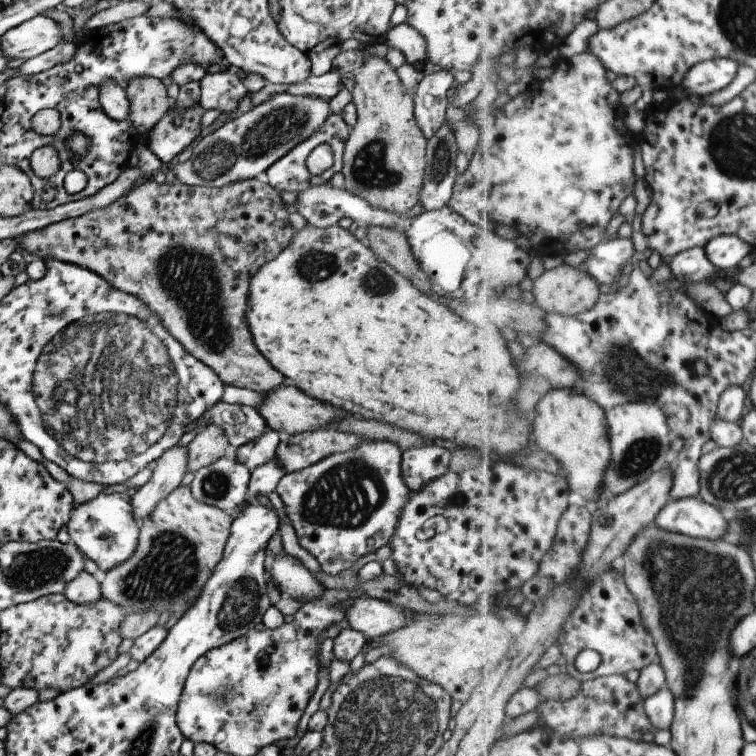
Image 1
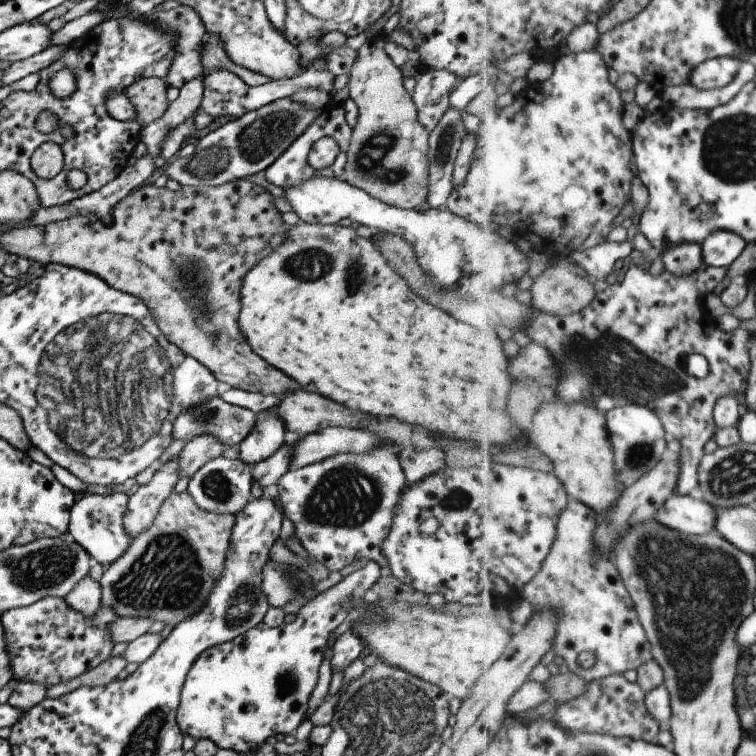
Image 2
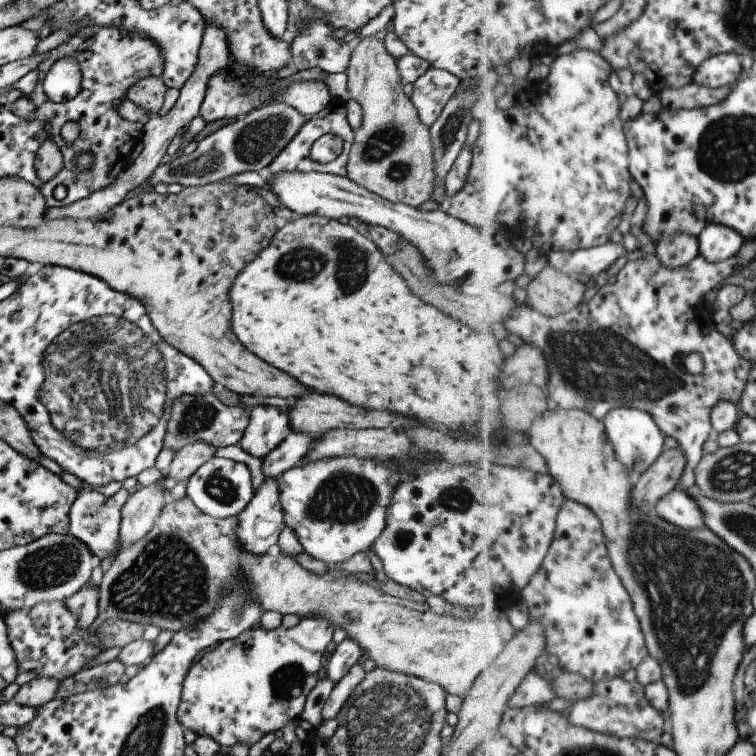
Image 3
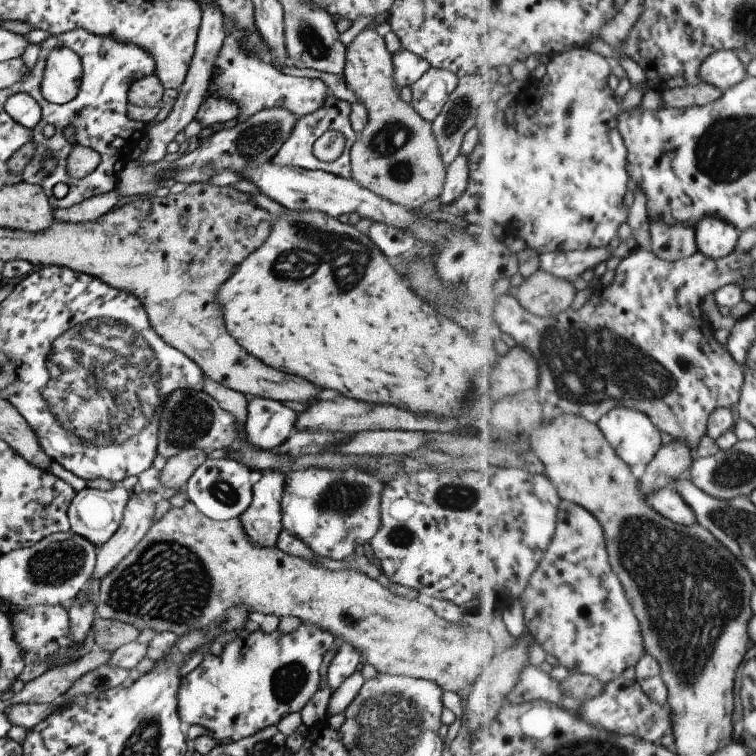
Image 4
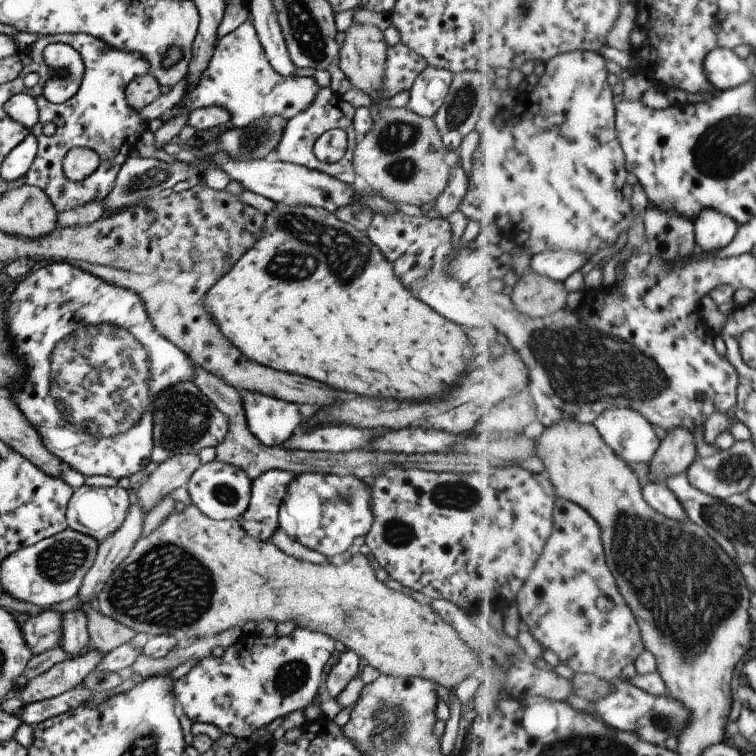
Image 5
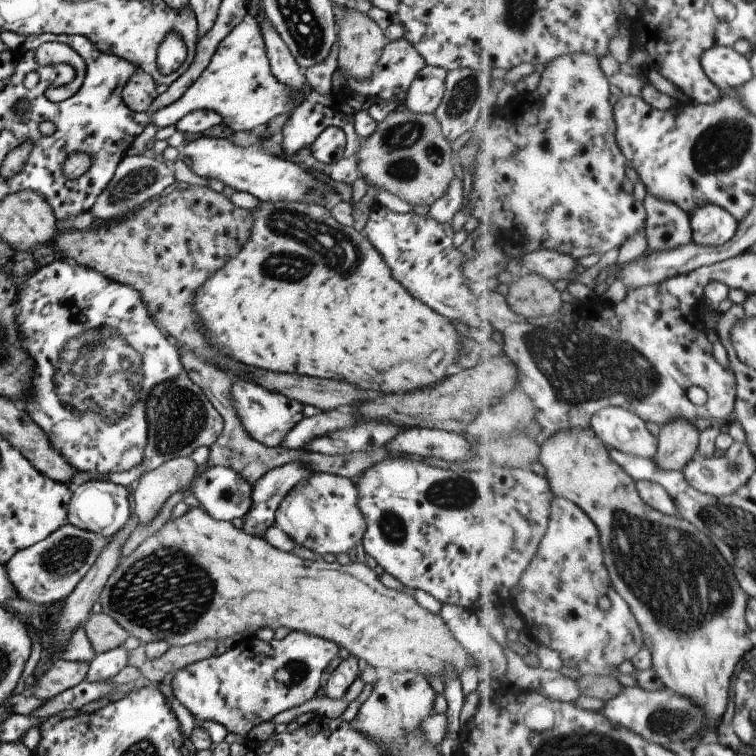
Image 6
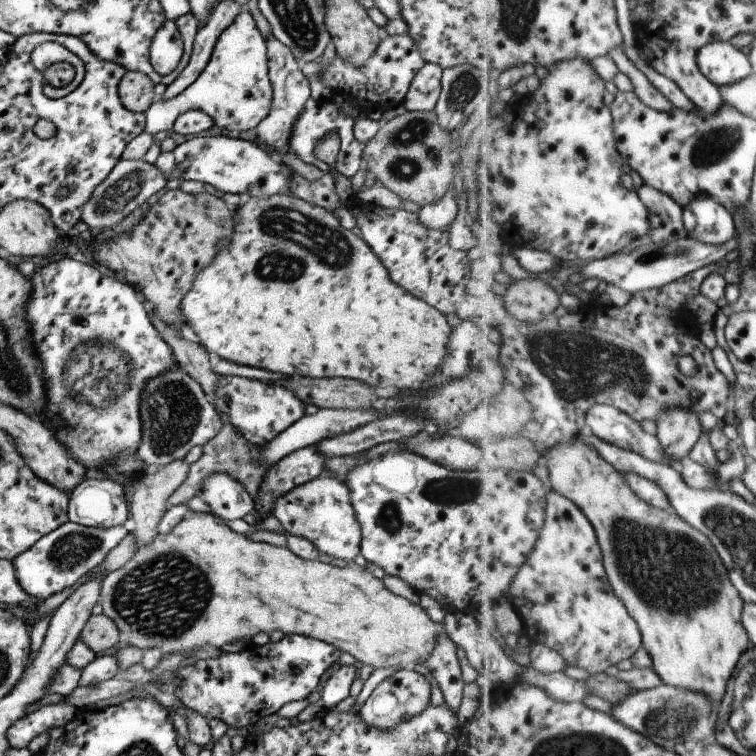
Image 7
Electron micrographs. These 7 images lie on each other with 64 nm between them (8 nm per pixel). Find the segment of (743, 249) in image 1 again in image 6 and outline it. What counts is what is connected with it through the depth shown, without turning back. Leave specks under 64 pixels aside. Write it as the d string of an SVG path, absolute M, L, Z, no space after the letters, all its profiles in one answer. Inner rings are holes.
M703 204L689 214L693 239L702 246L724 246L739 233L740 222L725 208Z

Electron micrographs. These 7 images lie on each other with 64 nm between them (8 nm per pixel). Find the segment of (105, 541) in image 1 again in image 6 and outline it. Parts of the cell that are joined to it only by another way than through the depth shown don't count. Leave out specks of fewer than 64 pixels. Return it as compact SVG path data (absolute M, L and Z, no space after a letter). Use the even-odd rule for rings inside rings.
M85 481L73 486L71 491L66 514L69 525L101 536L109 536L127 522L131 510L130 488L109 481Z

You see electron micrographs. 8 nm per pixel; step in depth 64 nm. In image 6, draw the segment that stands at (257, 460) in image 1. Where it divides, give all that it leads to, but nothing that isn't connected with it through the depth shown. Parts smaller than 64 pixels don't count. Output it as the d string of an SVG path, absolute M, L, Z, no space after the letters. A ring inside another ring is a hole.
M239 377L232 379L229 398L231 398L233 410L243 426L243 430L247 432L247 436L260 442L263 446L279 446L281 440L285 438L285 434L303 417L303 404L289 400L287 396L281 396L277 392L269 392L259 384Z

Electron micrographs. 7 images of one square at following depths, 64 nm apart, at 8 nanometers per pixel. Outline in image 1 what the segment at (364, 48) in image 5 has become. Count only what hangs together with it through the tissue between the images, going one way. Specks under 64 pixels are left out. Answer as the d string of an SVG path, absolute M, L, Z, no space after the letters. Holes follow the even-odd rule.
M367 47L363 51L361 60L361 66L354 74L354 88L350 93L351 102L356 108L356 121L349 128L342 152L340 172L343 176L343 188L354 196L365 199L372 207L403 214L418 202L418 192L425 172L424 156L427 140L415 122L412 98L404 94L403 86L394 69L384 58L369 56Z

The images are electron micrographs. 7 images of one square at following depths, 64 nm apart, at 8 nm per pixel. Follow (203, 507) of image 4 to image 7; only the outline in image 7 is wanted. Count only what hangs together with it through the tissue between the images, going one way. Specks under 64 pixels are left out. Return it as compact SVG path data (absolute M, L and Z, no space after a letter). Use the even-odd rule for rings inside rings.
M225 474L207 476L197 497L209 506L211 515L220 520L242 519L254 508L243 486Z

